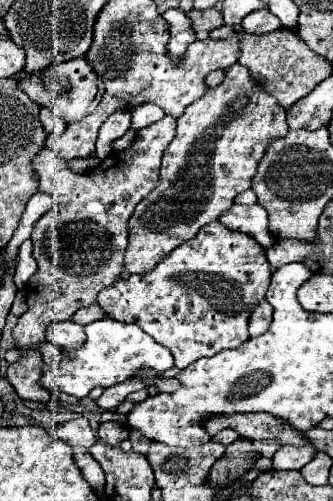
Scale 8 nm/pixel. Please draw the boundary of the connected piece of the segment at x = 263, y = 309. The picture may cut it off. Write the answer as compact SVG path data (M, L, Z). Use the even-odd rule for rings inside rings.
M261 300L249 316L249 336L261 336L263 332L267 332L271 320L273 320L273 308L267 300Z

